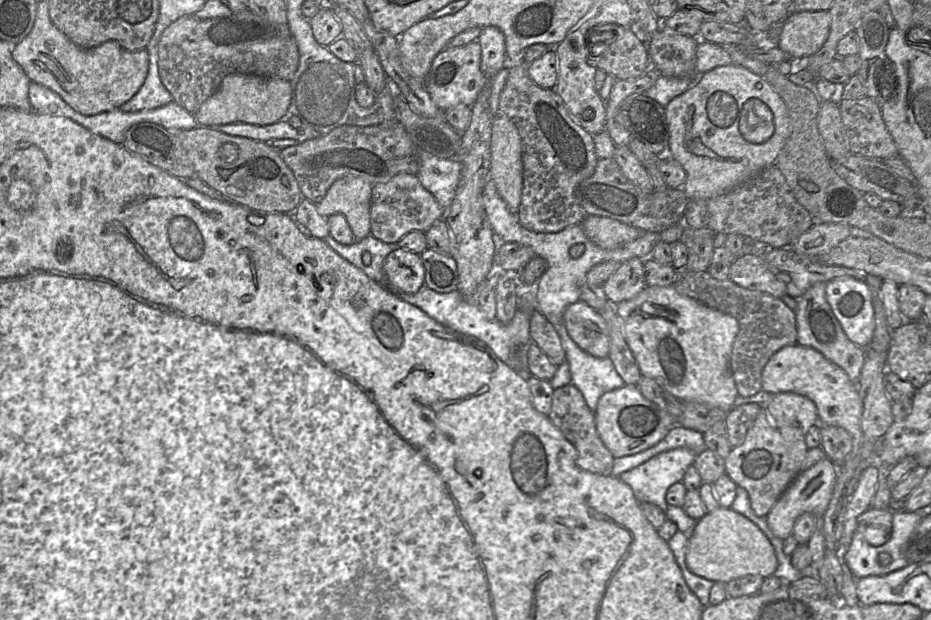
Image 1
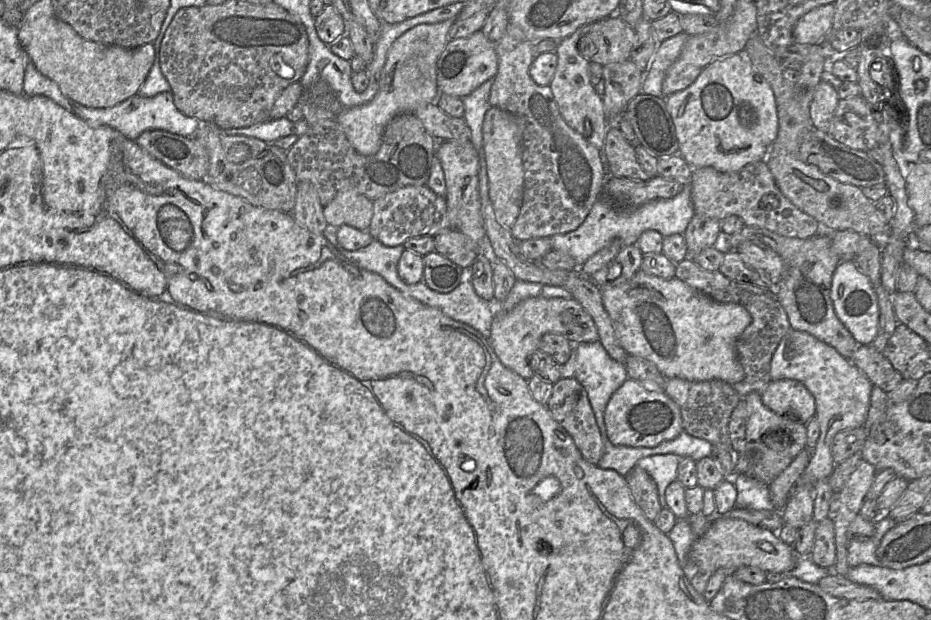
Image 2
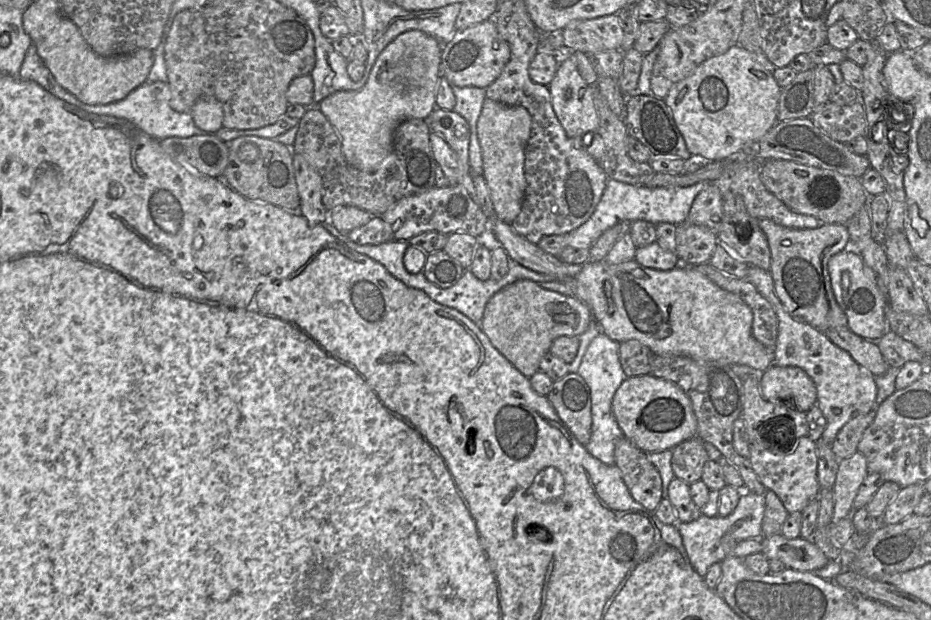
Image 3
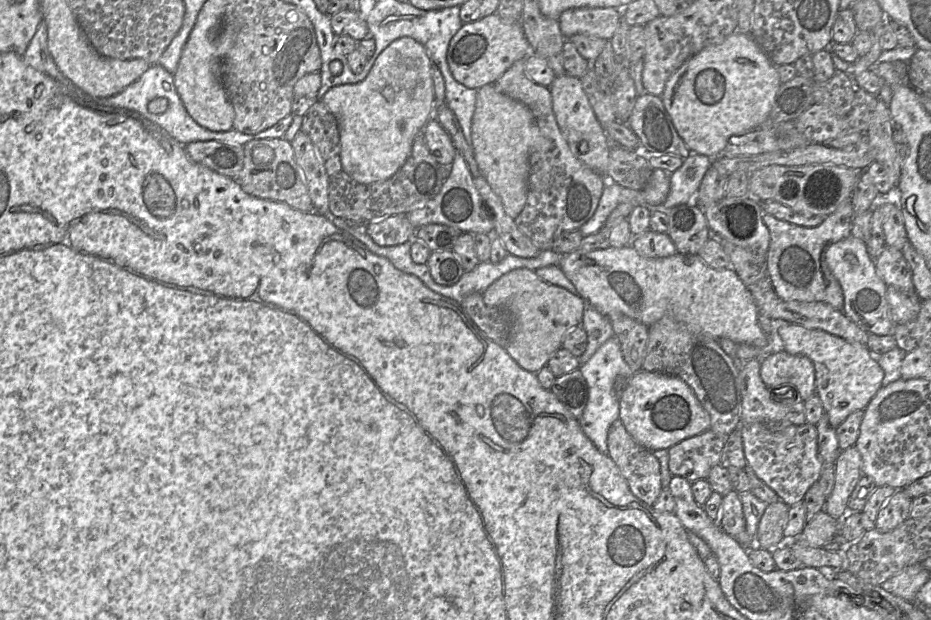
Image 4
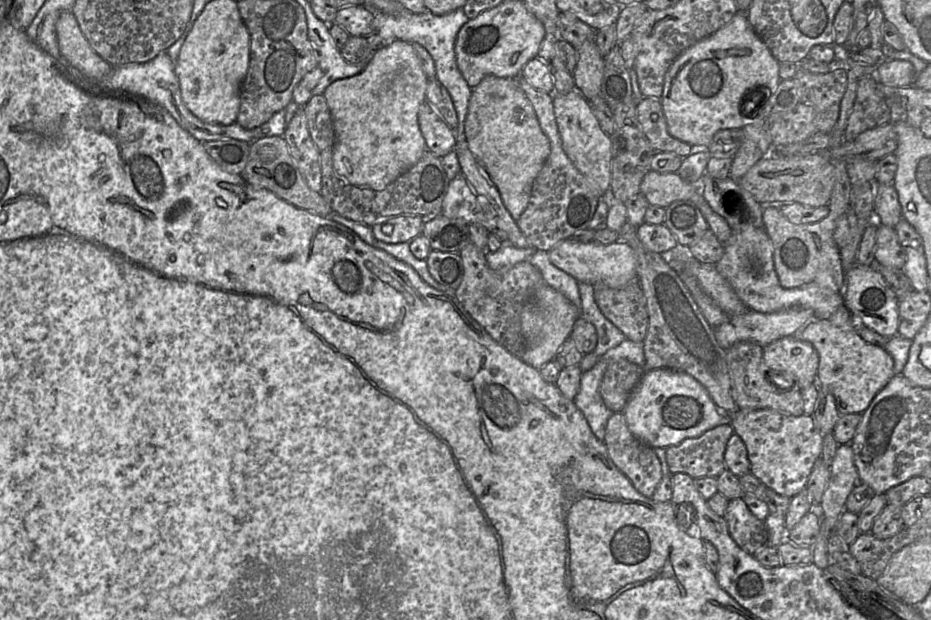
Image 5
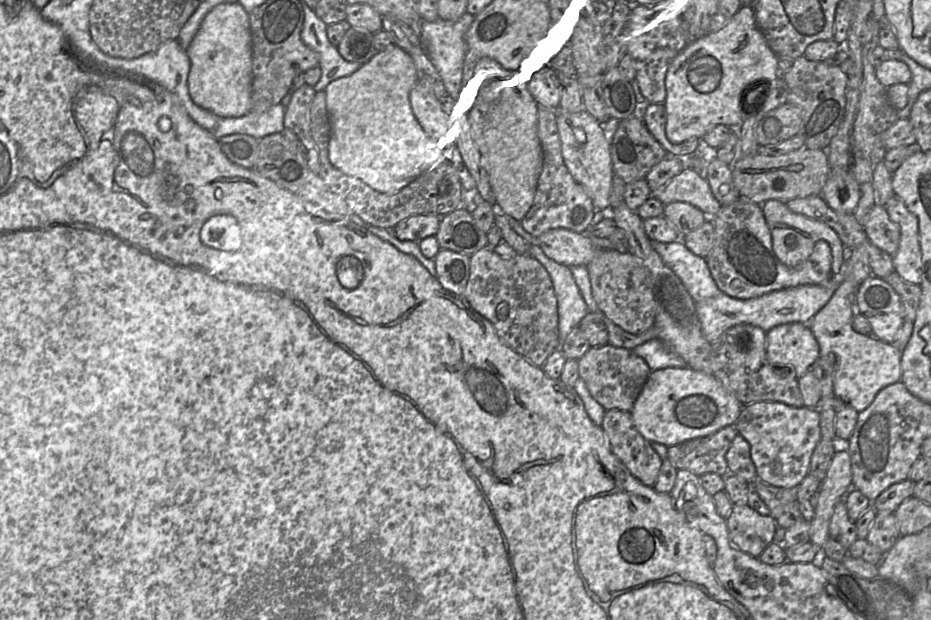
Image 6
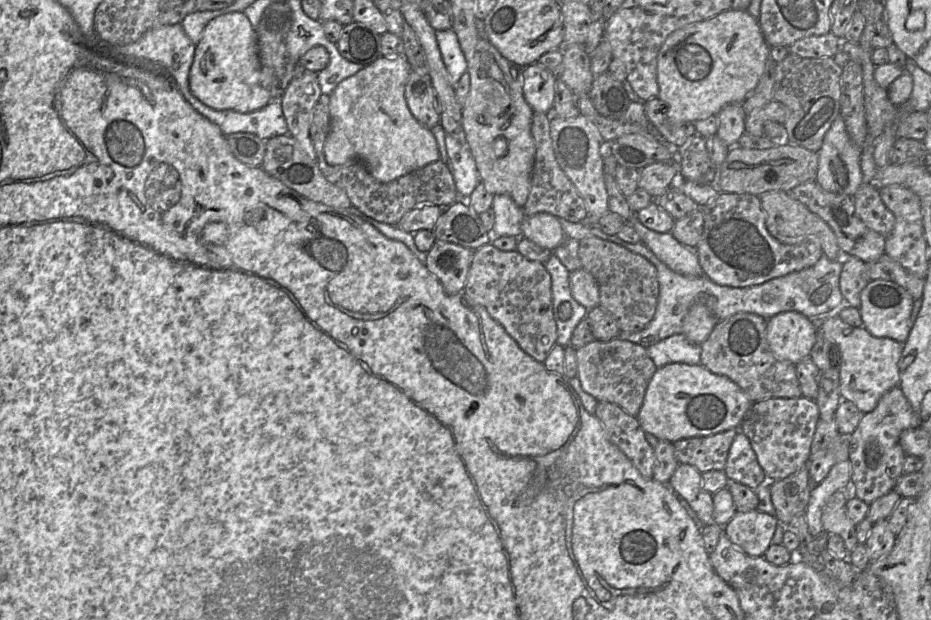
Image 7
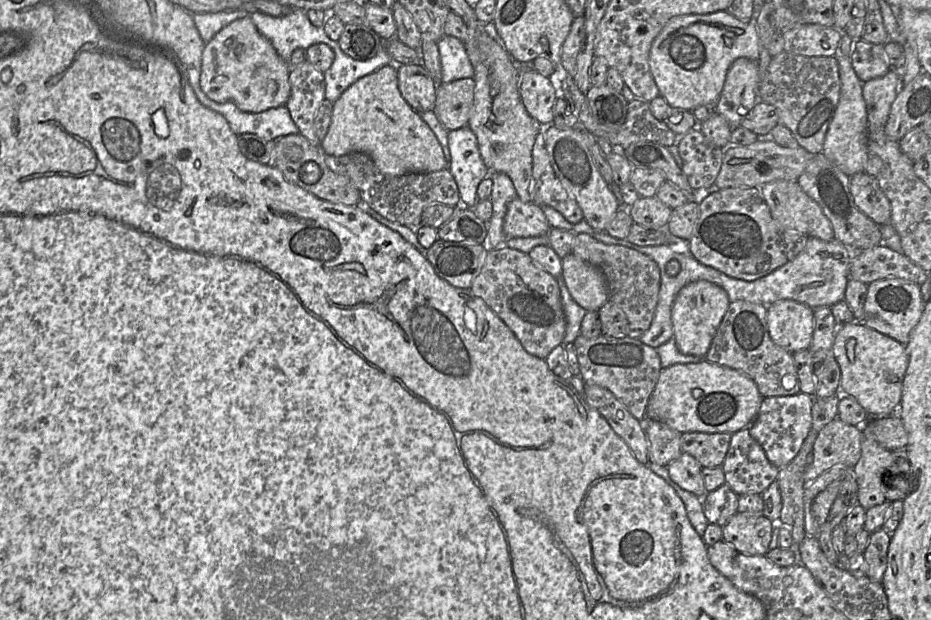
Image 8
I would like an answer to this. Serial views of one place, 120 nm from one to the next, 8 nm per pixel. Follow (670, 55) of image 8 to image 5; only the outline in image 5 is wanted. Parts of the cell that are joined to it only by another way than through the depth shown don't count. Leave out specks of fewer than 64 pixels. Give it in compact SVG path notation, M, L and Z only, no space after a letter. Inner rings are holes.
M738 11L724 27L685 50L668 69L660 101L669 134L691 146L709 146L719 130L742 129L749 120L755 119L761 102L768 99L778 87L781 81L779 65L780 62L750 25L747 13ZM751 94L758 101L746 108Z

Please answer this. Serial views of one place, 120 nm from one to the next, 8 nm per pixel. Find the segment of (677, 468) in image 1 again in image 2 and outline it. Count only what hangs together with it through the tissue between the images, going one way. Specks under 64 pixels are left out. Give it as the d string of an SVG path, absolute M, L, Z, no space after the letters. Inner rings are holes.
M659 454L642 458L636 463L655 481L662 508L667 507L665 491L670 483L677 480L677 467L681 458L676 454Z

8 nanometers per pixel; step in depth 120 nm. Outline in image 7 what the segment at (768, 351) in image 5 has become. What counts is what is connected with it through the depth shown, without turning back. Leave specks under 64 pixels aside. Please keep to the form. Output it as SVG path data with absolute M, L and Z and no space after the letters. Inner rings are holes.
M782 312L767 319L767 341L773 354L782 360L797 364L810 352L816 342L817 323L798 312Z

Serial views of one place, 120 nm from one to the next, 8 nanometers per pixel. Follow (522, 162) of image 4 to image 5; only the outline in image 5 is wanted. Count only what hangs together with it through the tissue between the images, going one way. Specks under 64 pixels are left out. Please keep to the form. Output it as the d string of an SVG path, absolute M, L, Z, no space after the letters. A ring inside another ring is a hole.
M490 74L472 88L465 120L465 137L469 150L497 187L504 206L517 221L528 206L534 180L551 148L534 107L516 77Z

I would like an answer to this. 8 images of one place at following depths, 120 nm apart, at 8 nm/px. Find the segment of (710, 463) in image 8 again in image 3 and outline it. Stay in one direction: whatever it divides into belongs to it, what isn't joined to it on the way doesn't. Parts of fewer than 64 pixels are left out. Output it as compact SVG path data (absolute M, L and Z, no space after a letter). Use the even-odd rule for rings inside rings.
M698 436L682 441L672 449L673 473L689 485L700 480L703 466L708 460L704 442Z

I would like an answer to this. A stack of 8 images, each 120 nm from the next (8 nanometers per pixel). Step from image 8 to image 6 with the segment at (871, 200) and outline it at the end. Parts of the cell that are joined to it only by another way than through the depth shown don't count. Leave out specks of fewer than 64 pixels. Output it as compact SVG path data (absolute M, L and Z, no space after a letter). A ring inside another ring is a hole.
M876 204L870 210L864 229L875 246L891 256L897 253L901 237L900 227L890 219L884 206Z

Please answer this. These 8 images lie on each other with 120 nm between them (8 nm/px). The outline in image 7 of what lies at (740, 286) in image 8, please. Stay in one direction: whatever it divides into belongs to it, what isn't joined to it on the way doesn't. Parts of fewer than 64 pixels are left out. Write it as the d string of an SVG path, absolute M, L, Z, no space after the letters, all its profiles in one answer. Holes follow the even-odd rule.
M627 242L624 245L620 243L620 246L643 256L657 270L659 294L657 308L652 320L639 332L621 331L617 337L644 348L654 345L669 336L681 334L683 319L690 307L696 303L707 306L718 321L741 312L753 313L769 319L779 313L790 311L798 312L818 321L828 315L837 314L837 310L844 303L844 297L840 290L840 275L843 265L839 260L829 260L826 255L822 255L809 268L791 272L763 284L736 288L716 284L705 275L691 277L678 274L660 261L643 243Z

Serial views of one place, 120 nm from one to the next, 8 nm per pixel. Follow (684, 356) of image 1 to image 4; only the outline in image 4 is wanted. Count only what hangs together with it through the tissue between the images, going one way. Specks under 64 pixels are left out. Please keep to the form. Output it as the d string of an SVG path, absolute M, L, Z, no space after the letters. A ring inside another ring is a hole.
M627 245L586 253L575 250L562 255L558 267L575 286L578 295L608 318L620 313L650 327L662 317L670 316L716 340L728 338L736 344L756 347L763 347L769 342L766 333L759 325L756 303L737 273L731 268L711 268L698 255L675 254L664 258L645 258Z

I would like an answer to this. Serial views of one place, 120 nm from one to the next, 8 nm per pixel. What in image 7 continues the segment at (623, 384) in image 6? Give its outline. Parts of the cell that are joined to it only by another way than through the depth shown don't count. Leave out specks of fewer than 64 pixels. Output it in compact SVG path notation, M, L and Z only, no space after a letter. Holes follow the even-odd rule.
M619 338L594 340L577 349L576 357L577 377L586 393L598 401L617 404L628 414L637 417L648 384L658 369L646 348Z

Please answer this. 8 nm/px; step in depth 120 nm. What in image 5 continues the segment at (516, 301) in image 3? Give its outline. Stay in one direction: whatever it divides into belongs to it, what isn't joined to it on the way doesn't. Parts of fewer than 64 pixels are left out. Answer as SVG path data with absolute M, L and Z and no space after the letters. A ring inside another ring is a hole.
M547 283L536 289L532 299L521 312L521 330L525 340L525 349L520 359L538 370L541 369L554 359L561 345L570 336L579 317L579 309Z

